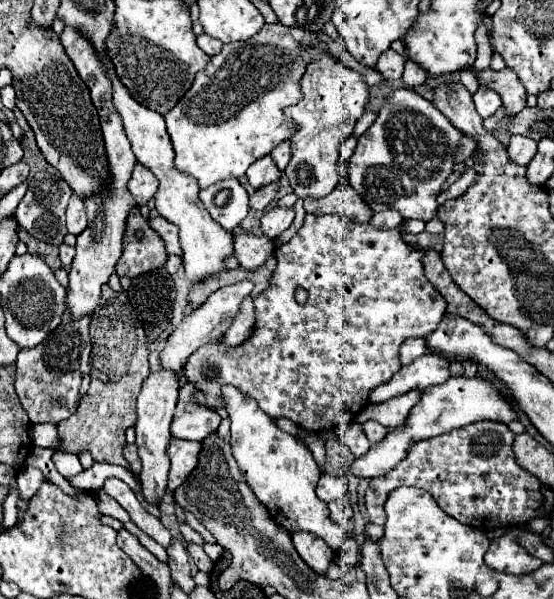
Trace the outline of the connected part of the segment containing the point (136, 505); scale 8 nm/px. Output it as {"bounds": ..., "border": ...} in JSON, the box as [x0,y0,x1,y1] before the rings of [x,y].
{"bounds":[117,491,175,551],"border":[[[131,491],[131,499],[117,499],[121,507],[125,507],[125,511],[131,515],[131,521],[141,529],[145,531],[151,539],[155,539],[159,545],[163,545],[167,551],[169,551],[169,545],[175,543],[175,537],[161,525],[161,521],[151,515],[137,499],[137,495]]]}

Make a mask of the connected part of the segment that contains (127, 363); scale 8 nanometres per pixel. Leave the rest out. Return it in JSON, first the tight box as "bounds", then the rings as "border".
{"bounds":[59,285,149,467],"border":[[[103,285],[101,289],[101,301],[95,307],[91,315],[91,387],[87,395],[79,401],[79,407],[75,415],[59,423],[59,447],[65,453],[83,453],[89,451],[95,461],[107,461],[115,465],[127,467],[127,461],[123,457],[123,445],[125,445],[125,431],[135,425],[137,413],[135,413],[135,399],[139,393],[139,387],[143,379],[149,375],[149,343],[147,335],[143,331],[143,323],[133,311],[133,305],[129,303],[127,295],[121,291],[113,291],[109,285]]]}

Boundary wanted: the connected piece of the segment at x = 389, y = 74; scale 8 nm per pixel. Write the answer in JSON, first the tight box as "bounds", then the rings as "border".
{"bounds":[377,49,405,81],"border":[[[387,49],[387,51],[379,57],[379,61],[377,61],[377,69],[379,69],[387,79],[397,81],[397,79],[401,79],[401,75],[403,75],[403,63],[405,63],[405,57],[403,57],[403,55],[395,53],[393,49]]]}

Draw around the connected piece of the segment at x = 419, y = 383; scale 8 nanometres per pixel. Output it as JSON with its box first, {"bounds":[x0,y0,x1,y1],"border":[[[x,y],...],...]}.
{"bounds":[369,353,451,403],"border":[[[425,353],[415,363],[401,367],[391,381],[375,387],[369,393],[369,401],[371,403],[383,403],[383,401],[389,401],[393,397],[405,395],[411,389],[423,391],[427,387],[445,383],[449,377],[451,377],[451,373],[449,373],[447,359],[443,359],[443,355]]]}

